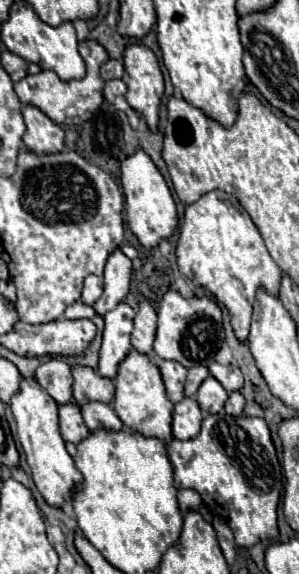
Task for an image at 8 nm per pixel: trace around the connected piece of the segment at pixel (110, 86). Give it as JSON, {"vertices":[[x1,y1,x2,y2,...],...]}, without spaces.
{"vertices":[[109,80,109,82,105,84,103,96,105,96,105,100,107,100,107,102,113,102,113,100,115,100,115,96,125,94,125,92,127,92,127,88,125,88,125,84,123,84,121,80]]}

